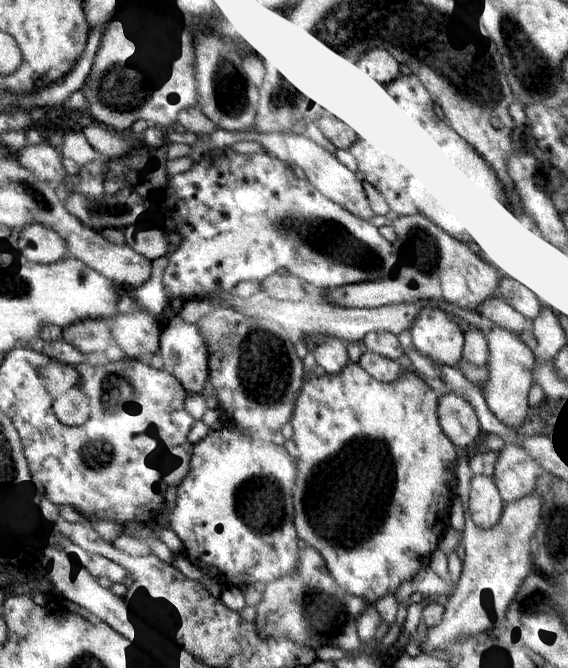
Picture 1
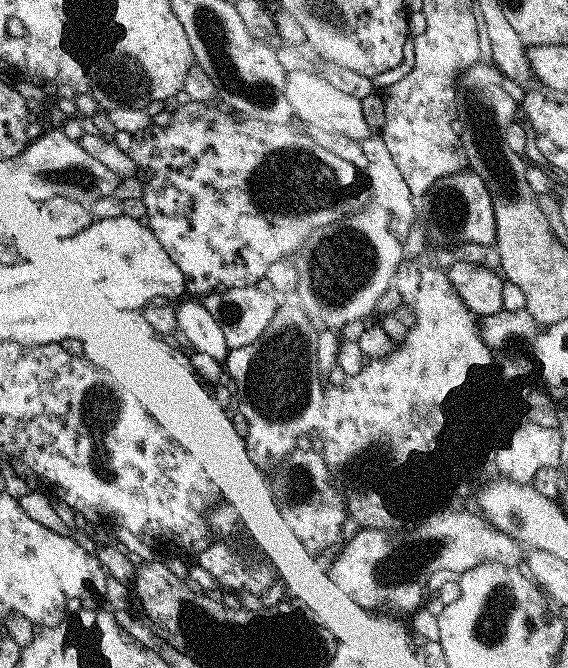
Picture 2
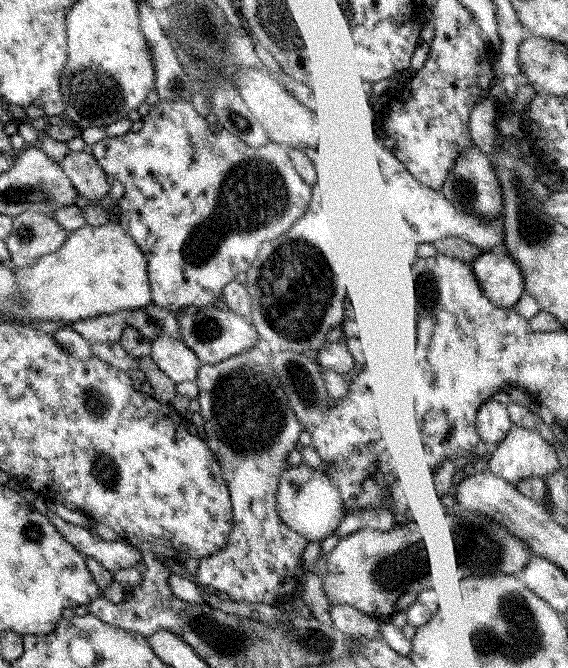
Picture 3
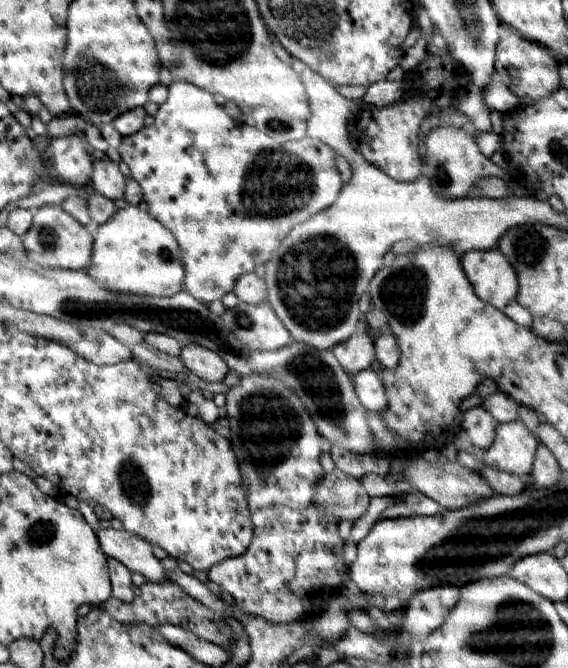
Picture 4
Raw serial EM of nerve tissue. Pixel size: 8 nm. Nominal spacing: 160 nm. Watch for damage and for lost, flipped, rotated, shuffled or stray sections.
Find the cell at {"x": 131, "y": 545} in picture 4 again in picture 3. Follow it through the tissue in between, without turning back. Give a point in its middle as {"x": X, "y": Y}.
{"x": 116, "y": 555}

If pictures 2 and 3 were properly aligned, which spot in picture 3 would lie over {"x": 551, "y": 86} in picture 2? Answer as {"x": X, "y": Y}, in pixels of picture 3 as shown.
{"x": 561, "y": 88}

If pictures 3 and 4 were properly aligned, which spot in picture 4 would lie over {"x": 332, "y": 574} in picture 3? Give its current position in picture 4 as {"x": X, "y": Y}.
{"x": 350, "y": 569}

